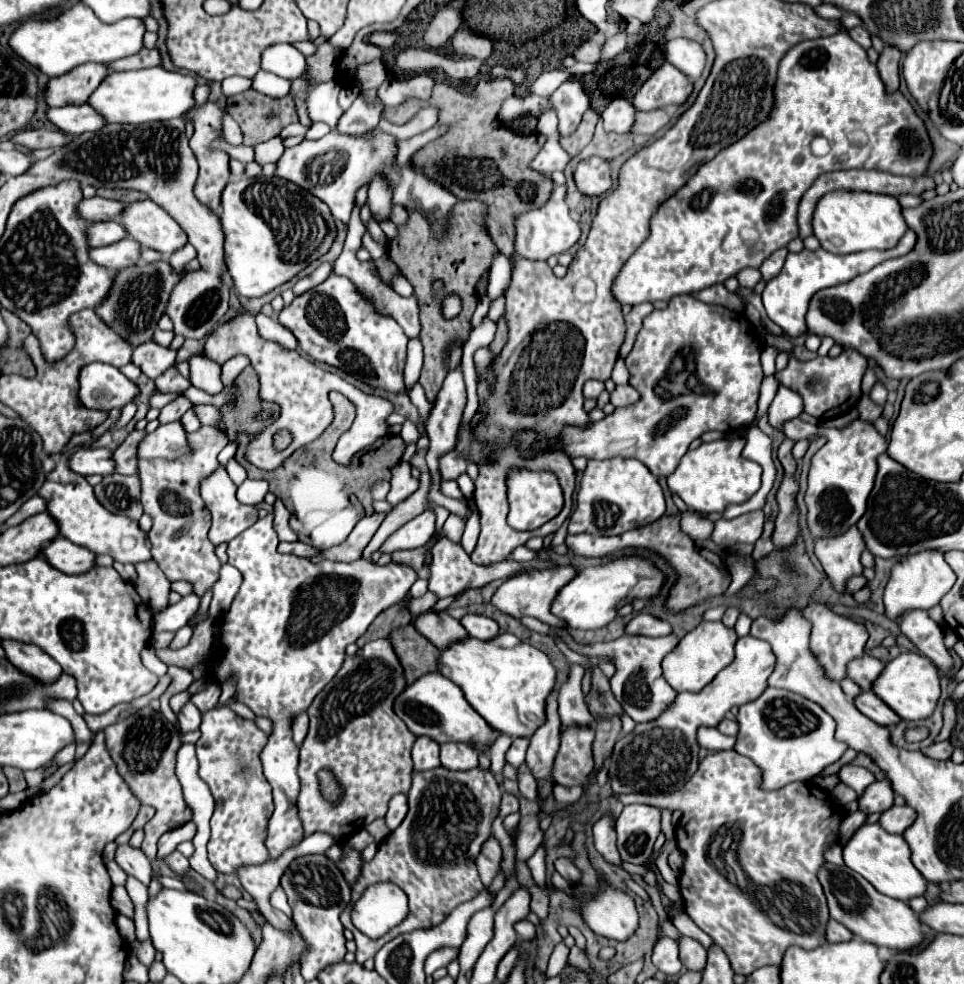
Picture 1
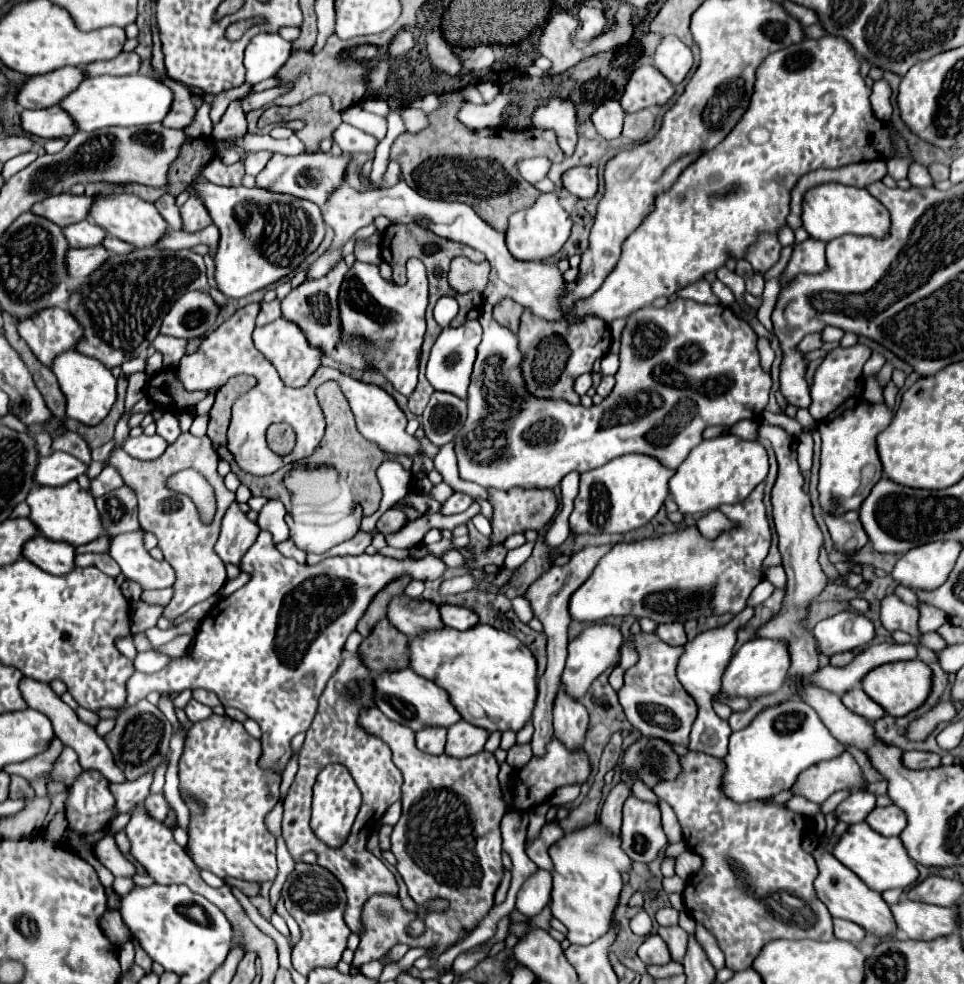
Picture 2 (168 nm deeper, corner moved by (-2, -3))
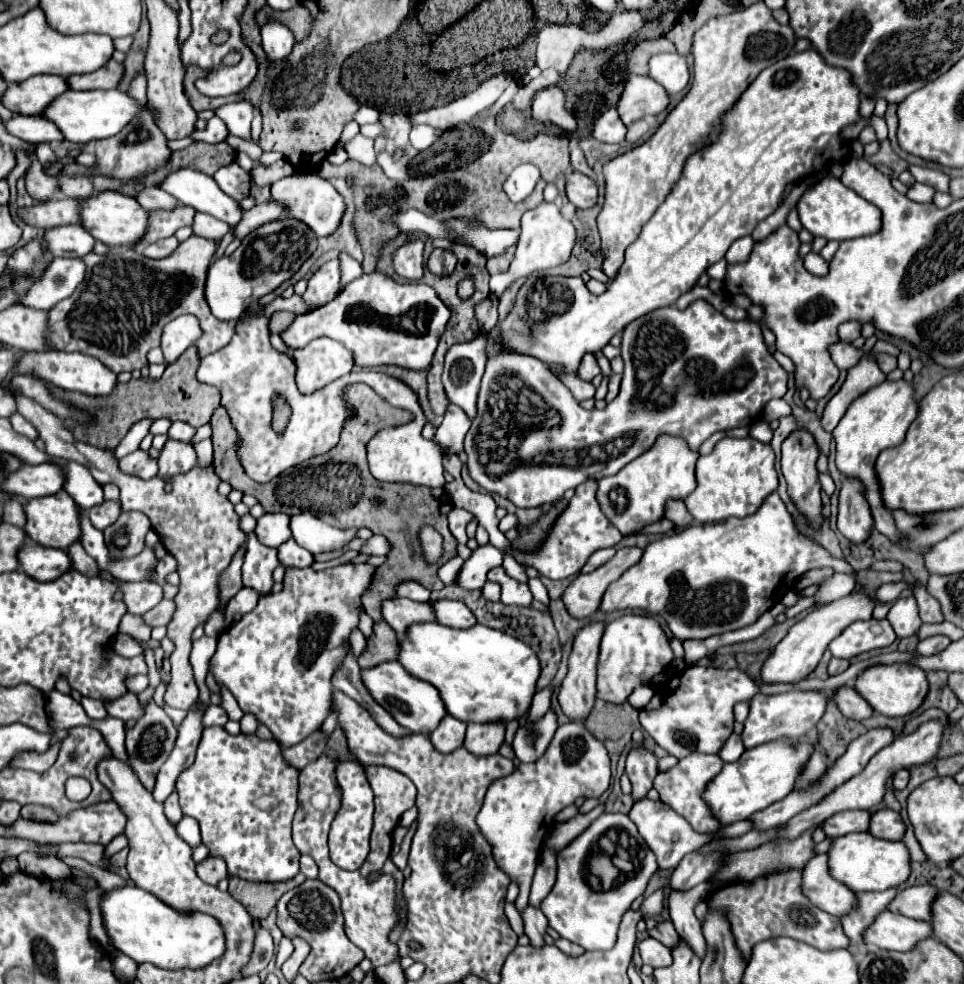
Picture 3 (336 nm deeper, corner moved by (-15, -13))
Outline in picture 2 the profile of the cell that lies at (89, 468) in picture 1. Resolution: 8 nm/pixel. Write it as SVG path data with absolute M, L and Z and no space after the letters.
M51 452L49 456L39 458L39 466L35 468L35 482L43 486L63 486L85 472L87 466L77 458L65 452Z

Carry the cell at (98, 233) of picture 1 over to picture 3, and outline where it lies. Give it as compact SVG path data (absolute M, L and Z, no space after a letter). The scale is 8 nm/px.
M62 226L58 230L48 230L44 234L44 240L48 244L48 250L52 250L54 256L66 256L66 258L82 258L94 250L96 240L84 226Z

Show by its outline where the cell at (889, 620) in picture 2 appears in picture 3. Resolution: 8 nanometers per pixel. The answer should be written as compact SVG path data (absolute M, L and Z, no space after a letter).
M908 596L908 598L898 598L890 612L888 612L888 622L890 626L894 628L896 636L898 638L906 638L906 636L914 636L920 626L922 626L922 620L918 616L918 604L916 604L916 598L914 596Z

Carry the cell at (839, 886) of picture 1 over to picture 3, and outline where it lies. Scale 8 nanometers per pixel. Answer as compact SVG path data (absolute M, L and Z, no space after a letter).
M818 854L804 866L804 892L814 906L838 918L858 908L856 892L830 874L828 854Z

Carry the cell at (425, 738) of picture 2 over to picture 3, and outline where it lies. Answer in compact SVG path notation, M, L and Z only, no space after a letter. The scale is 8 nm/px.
M446 716L444 722L440 722L440 726L430 734L430 742L434 744L434 748L442 754L450 754L454 750L458 750L464 742L464 732L466 732L466 724L460 722L458 718Z

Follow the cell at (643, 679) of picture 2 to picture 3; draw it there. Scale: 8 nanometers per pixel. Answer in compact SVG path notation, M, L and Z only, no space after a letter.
M692 664L678 674L678 686L674 690L666 690L666 694L654 694L652 702L640 710L640 724L642 728L662 746L668 754L676 758L686 758L690 754L716 754L726 738L732 734L734 714L732 708L736 702L750 700L756 692L762 692L762 686L756 686L742 670L718 670L712 666Z

